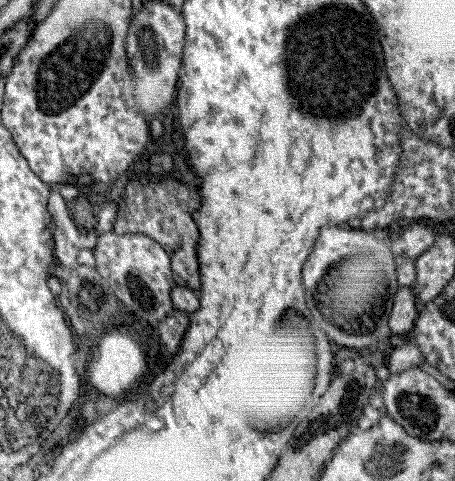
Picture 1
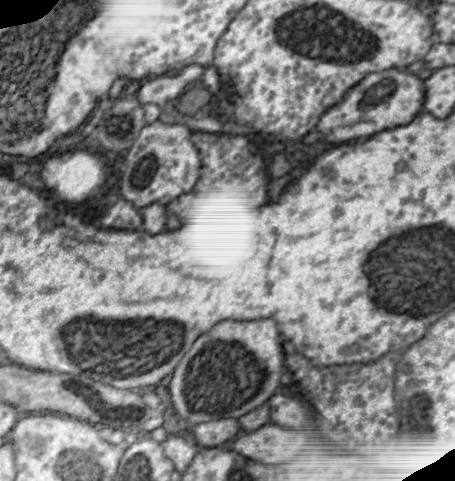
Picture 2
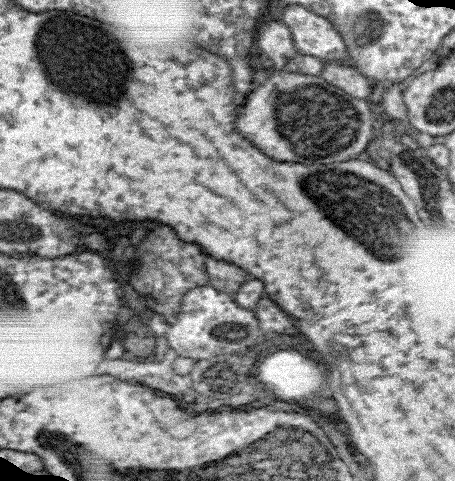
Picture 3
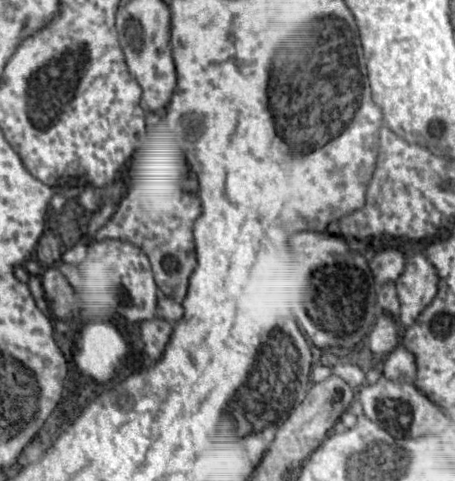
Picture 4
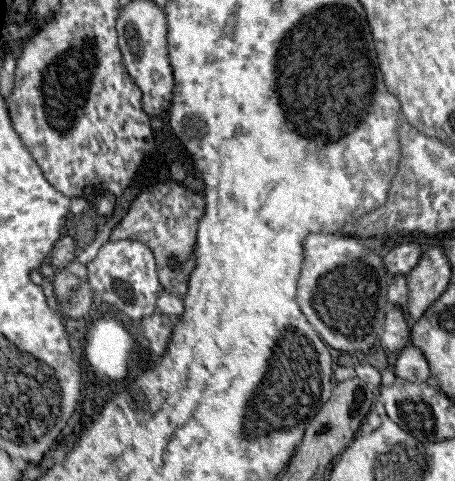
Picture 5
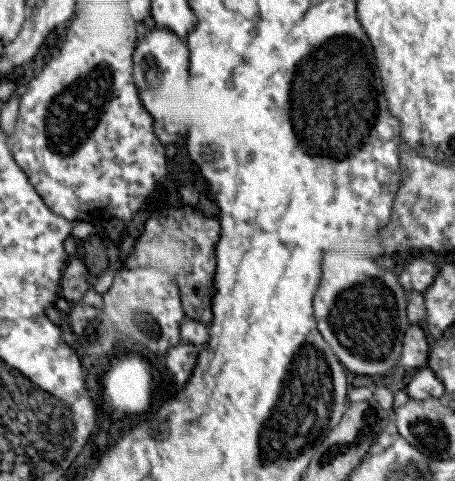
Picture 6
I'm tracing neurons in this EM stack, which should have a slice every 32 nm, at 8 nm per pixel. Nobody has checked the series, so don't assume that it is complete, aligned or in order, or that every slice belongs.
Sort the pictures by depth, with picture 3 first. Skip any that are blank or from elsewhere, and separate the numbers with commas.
3, 1, 2, 6, 5, 4

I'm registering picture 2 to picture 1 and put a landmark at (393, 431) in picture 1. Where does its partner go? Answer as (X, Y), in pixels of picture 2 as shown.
(107, 462)

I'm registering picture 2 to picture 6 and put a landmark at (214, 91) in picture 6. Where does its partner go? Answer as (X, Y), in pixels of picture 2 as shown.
(386, 156)

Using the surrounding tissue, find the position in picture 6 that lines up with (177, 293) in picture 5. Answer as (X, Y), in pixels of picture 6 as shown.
(204, 323)

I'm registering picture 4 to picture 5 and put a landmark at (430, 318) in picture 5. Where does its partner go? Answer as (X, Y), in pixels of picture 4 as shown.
(420, 324)

